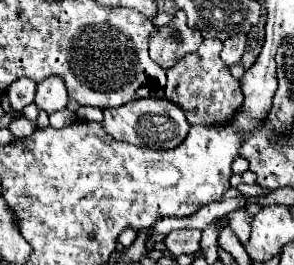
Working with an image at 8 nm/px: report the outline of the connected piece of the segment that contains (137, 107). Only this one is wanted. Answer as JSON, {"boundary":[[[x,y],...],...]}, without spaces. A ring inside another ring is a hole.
{"boundary":[[[142,98],[138,102],[130,102],[126,106],[118,106],[114,110],[104,110],[104,128],[106,132],[122,142],[146,146],[146,148],[176,148],[188,134],[190,124],[186,122],[184,112],[170,100],[162,98]]]}

